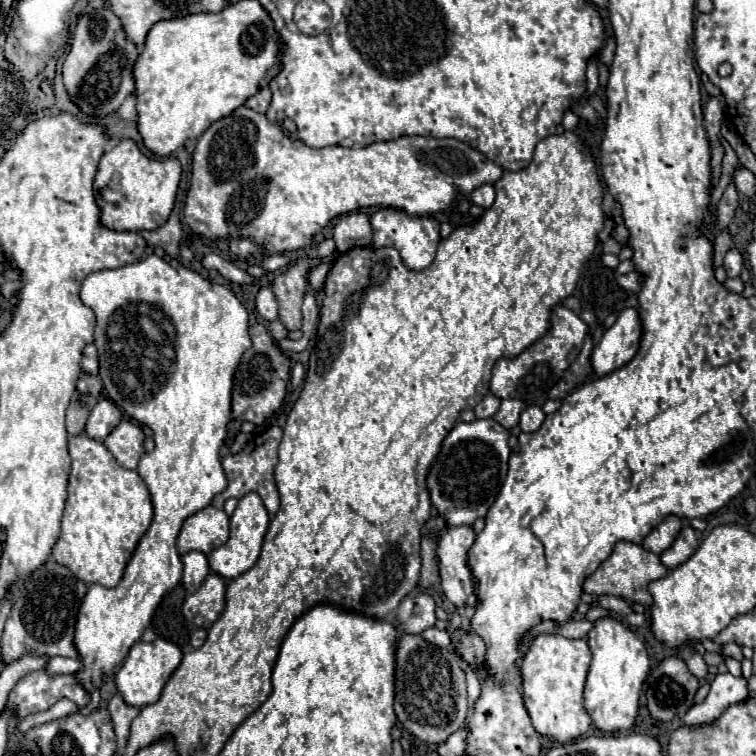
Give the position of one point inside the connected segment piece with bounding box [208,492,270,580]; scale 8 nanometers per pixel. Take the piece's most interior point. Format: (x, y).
(248, 525)

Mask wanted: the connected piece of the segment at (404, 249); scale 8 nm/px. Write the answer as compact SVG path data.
M382 208L376 214L370 216L370 226L372 226L372 244L370 248L382 248L382 246L394 246L406 268L412 268L414 272L420 272L424 268L428 268L428 264L432 264L434 254L436 254L436 244L440 242L438 230L440 224L436 218L432 216L422 216L422 218L412 218L400 210L392 210L392 208Z

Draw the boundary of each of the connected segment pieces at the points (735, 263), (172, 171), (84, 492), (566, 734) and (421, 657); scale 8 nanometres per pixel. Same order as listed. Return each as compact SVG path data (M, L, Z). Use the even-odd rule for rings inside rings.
M732 248L732 250L726 254L726 258L724 258L724 268L726 268L728 278L740 276L742 266L744 266L744 258L742 258L740 250L738 250L738 248Z
M122 140L114 148L110 148L98 166L98 174L94 180L94 188L98 190L98 206L102 208L102 222L110 230L156 230L160 228L172 208L176 190L180 184L182 166L178 158L154 160L140 152L134 140ZM114 174L120 178L120 188L110 190L108 184L112 182Z
M86 434L70 438L68 450L72 458L68 500L52 558L86 584L114 588L120 584L140 538L152 524L154 508L150 492L136 470L120 466L100 442Z
M538 634L522 660L522 696L532 718L532 726L540 736L566 744L582 738L590 730L590 716L584 710L584 684L590 668L590 648L584 638L570 640L560 634Z
M400 632L396 646L396 702L394 710L402 726L420 742L442 744L466 722L466 680L462 660L448 648L428 644L418 634Z

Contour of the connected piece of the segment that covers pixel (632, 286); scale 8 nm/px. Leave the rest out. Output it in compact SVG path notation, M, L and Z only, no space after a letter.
M630 272L630 274L624 274L624 276L618 276L616 282L620 284L620 288L624 288L626 292L638 292L640 290L640 276L636 272Z

